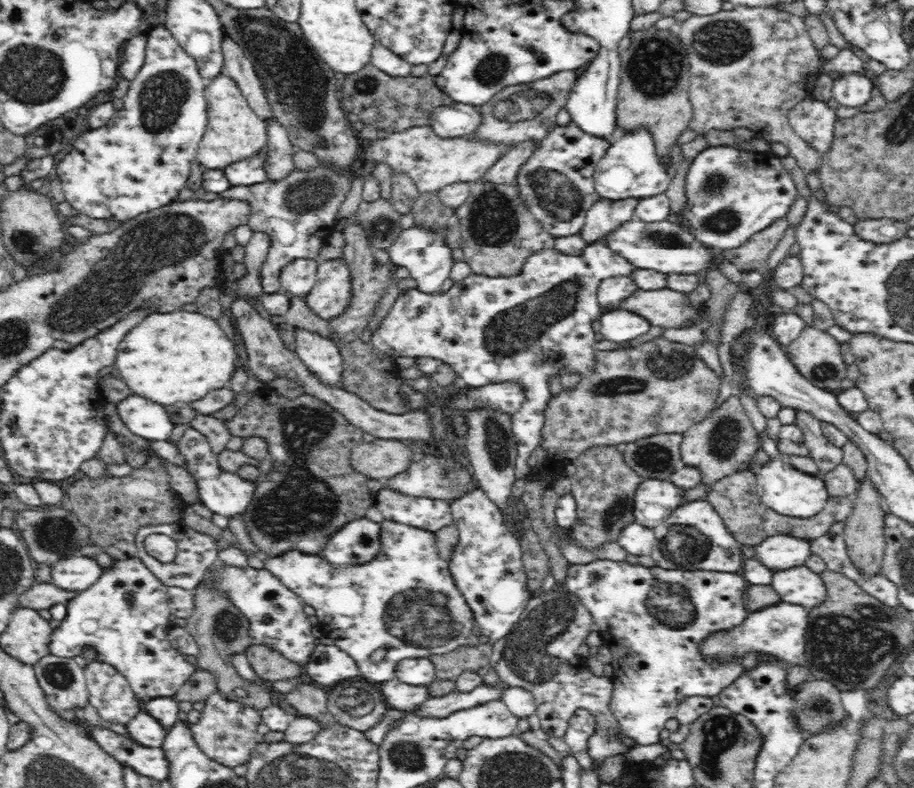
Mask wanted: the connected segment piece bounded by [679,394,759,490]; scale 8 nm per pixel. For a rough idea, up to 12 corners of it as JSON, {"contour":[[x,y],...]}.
{"contour":[[738,395],[681,435],[708,486],[750,464],[759,433]]}

